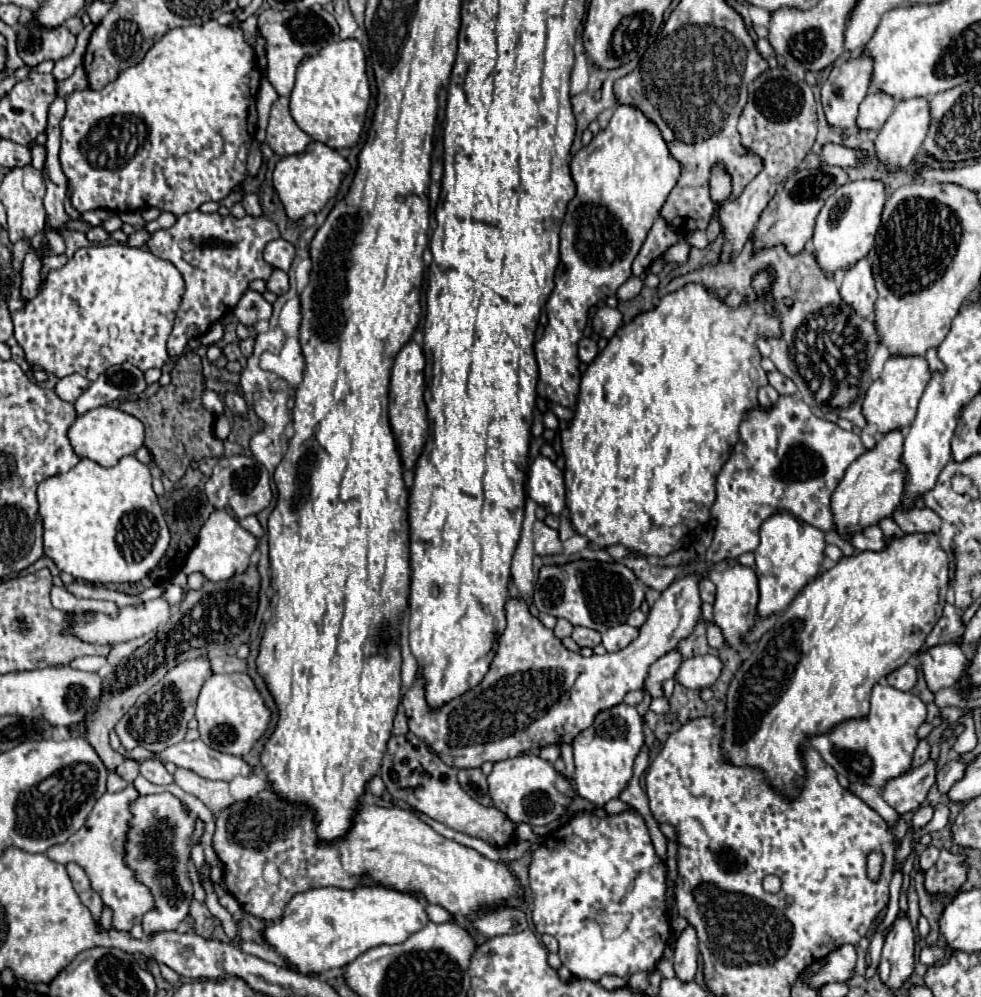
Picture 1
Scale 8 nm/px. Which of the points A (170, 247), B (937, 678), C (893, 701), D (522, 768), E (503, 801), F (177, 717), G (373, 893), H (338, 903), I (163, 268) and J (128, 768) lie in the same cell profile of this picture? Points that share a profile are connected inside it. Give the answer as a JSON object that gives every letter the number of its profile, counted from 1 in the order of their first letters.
{"A":1,"B":2,"C":3,"D":4,"E":4,"F":5,"G":6,"H":6,"I":7,"J":8}

